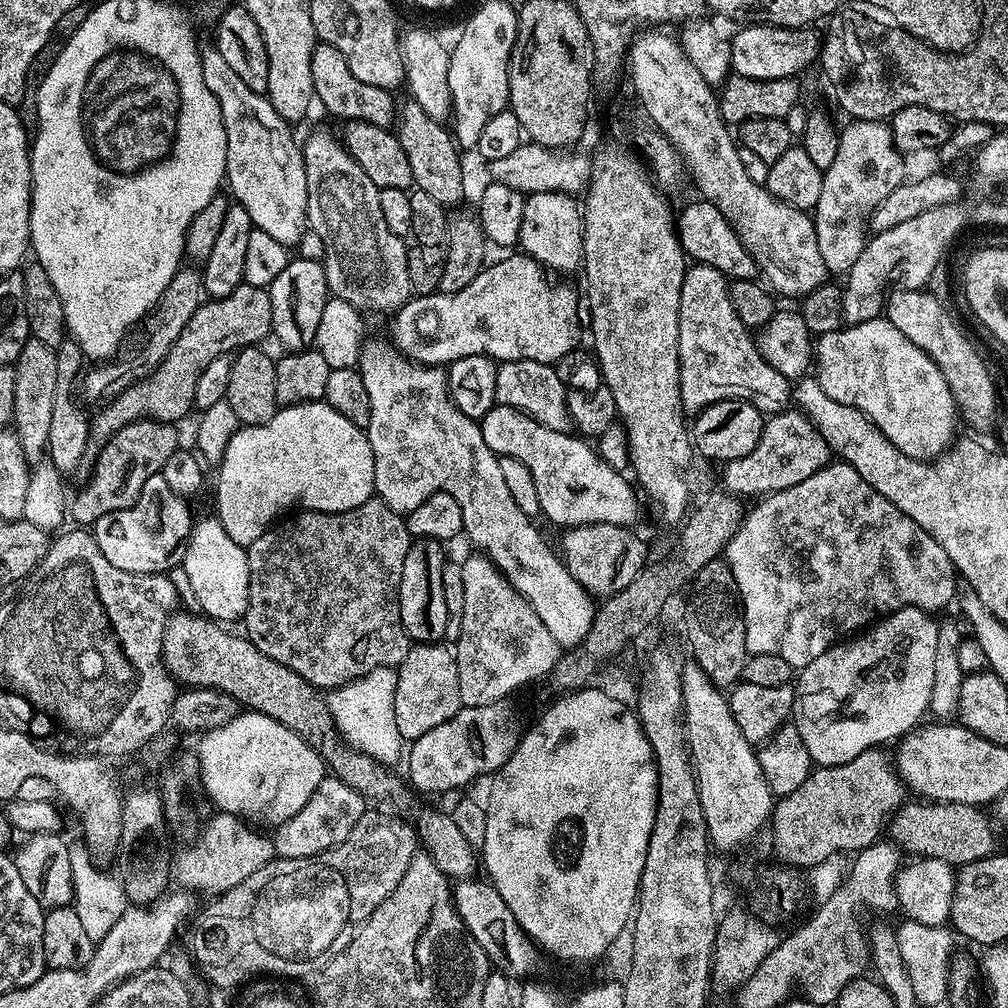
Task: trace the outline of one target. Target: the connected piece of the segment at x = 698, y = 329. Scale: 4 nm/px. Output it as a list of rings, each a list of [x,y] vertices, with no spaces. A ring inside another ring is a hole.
[[[693,263],[685,271],[678,298],[678,362],[680,363],[680,405],[685,413],[701,412],[706,406],[723,400],[745,400],[765,414],[782,412],[789,407],[794,390],[790,380],[776,372],[760,353],[753,333],[738,318],[730,298],[729,277],[709,264]]]

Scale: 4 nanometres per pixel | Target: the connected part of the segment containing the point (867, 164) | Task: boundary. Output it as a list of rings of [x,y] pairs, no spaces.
[[[852,120],[839,133],[838,150],[834,154],[834,162],[823,169],[822,194],[818,194],[818,202],[814,209],[814,223],[818,250],[822,250],[822,262],[827,266],[833,277],[847,277],[849,270],[858,262],[858,254],[862,254],[866,243],[866,221],[873,210],[886,198],[899,184],[905,183],[904,160],[905,157],[892,145],[892,130],[882,120]]]

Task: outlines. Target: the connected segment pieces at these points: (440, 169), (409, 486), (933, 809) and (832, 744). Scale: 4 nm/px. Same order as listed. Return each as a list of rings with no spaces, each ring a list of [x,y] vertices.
[[[405,100],[401,108],[399,105],[394,131],[402,142],[402,150],[406,150],[415,187],[430,194],[430,198],[439,204],[451,206],[458,203],[464,196],[464,172],[460,169],[460,158],[456,154],[458,146],[453,133],[449,129],[447,132],[441,121],[430,118],[430,114],[426,114],[426,110],[422,110],[416,100]]]
[[[365,343],[358,365],[370,399],[370,422],[366,425],[366,431],[371,454],[374,455],[375,493],[391,509],[401,514],[413,512],[436,492],[450,494],[462,509],[465,537],[468,536],[474,545],[480,547],[477,549],[485,552],[511,582],[512,588],[528,600],[561,649],[575,648],[584,640],[593,624],[595,599],[573,578],[555,549],[548,546],[541,532],[533,525],[533,517],[525,514],[514,502],[503,477],[499,456],[486,444],[479,423],[462,414],[449,398],[447,373],[437,365],[417,364],[389,348],[384,344]]]
[[[911,802],[905,803],[900,807],[895,814],[892,815],[892,819],[890,821],[890,832],[892,828],[892,836],[891,839],[894,841],[897,848],[900,849],[901,853],[907,854],[909,852],[909,857],[912,858],[923,858],[925,860],[941,860],[942,862],[946,862],[947,864],[951,864],[953,866],[959,866],[962,864],[969,864],[970,862],[978,862],[982,858],[986,858],[987,856],[993,855],[997,851],[996,848],[996,832],[997,829],[994,827],[992,829],[992,824],[988,821],[988,816],[983,807],[974,805],[974,804],[942,804],[939,802],[916,802],[920,804],[911,804]]]
[[[900,608],[877,619],[860,634],[865,636],[857,635],[837,642],[814,658],[814,662],[799,669],[794,684],[797,695],[794,723],[798,734],[802,734],[802,742],[806,742],[813,765],[822,768],[838,766],[850,762],[850,758],[858,758],[858,754],[871,748],[891,745],[907,736],[929,715],[930,690],[934,690],[934,650],[938,646],[939,629],[933,613],[923,612],[920,608]]]

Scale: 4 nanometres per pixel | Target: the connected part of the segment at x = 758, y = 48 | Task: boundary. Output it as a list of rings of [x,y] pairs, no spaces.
[[[752,22],[744,27],[748,28],[740,28],[730,36],[730,62],[732,63],[732,72],[737,76],[753,76],[756,80],[792,78],[797,75],[796,72],[802,66],[810,62],[815,63],[819,57],[822,40],[819,33],[810,31],[810,28],[786,28],[763,22]]]

